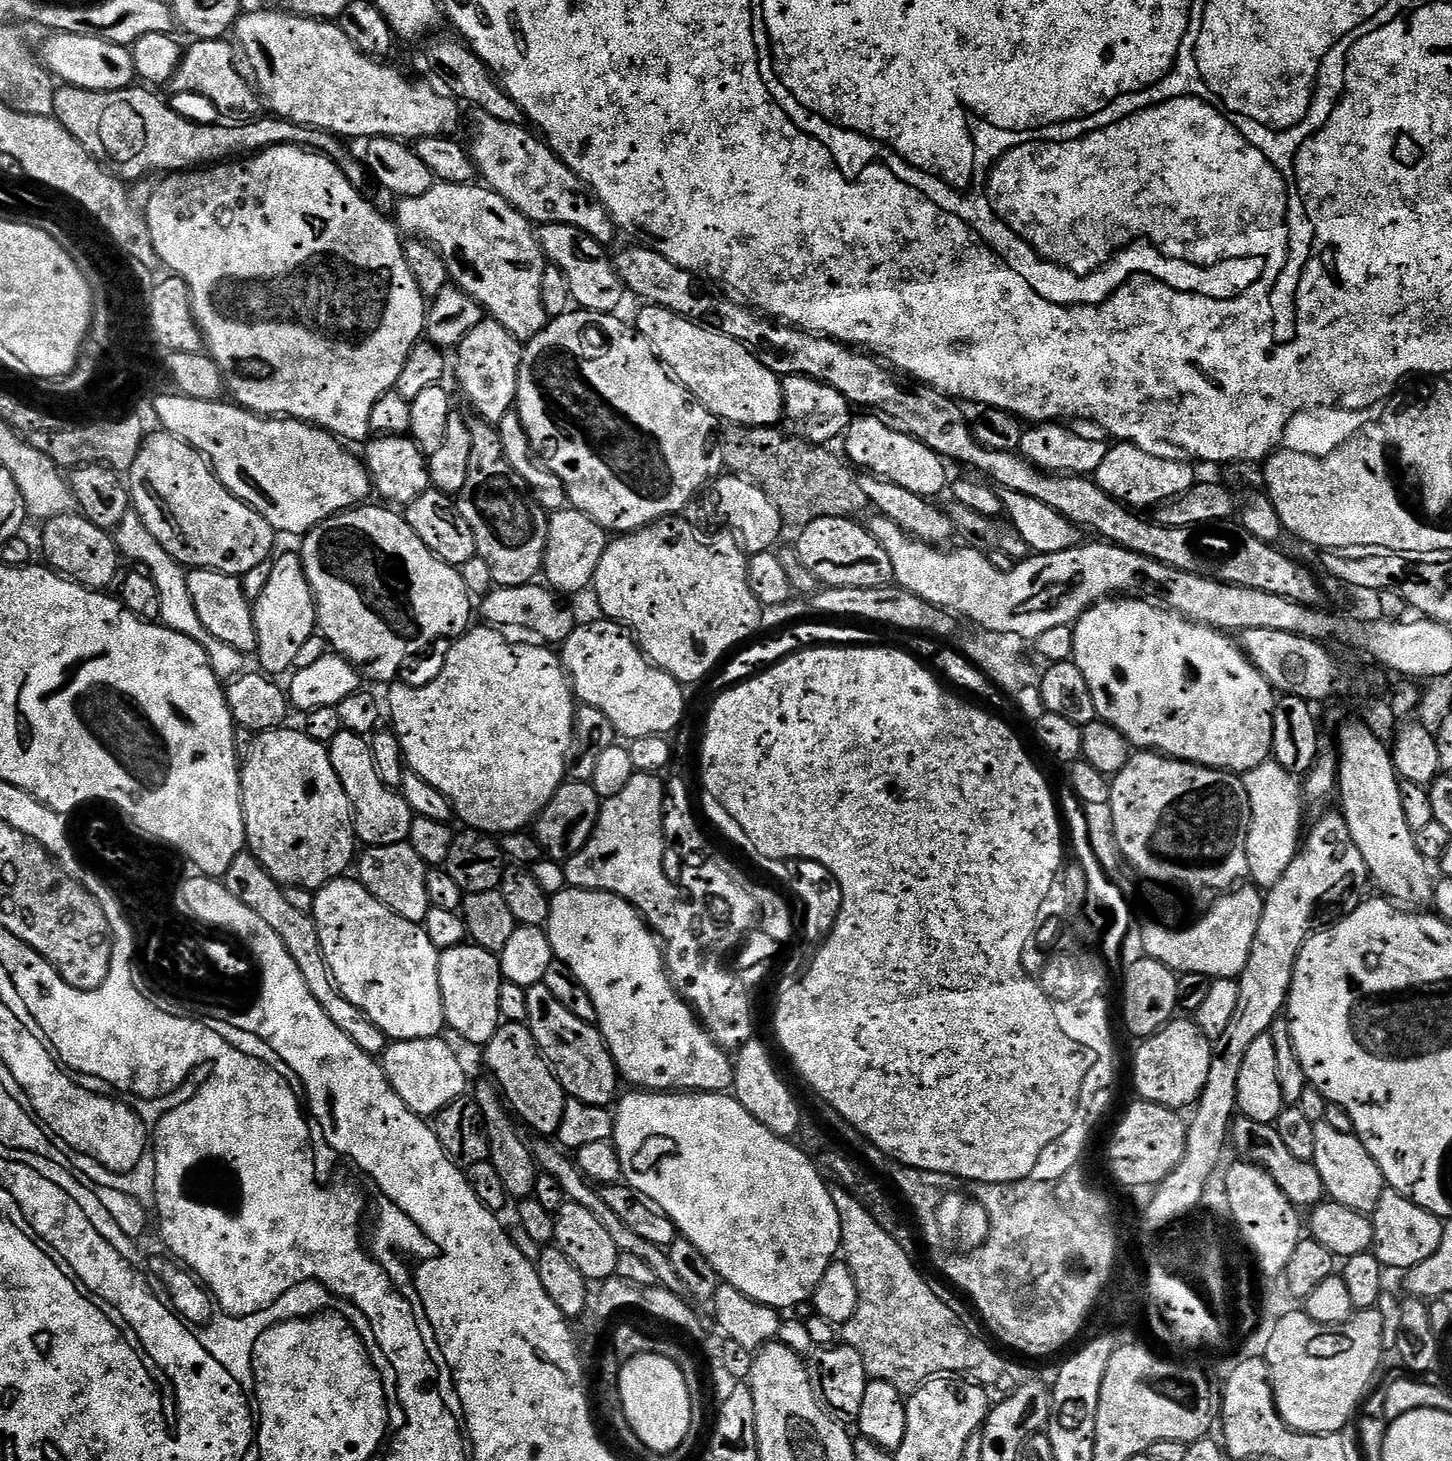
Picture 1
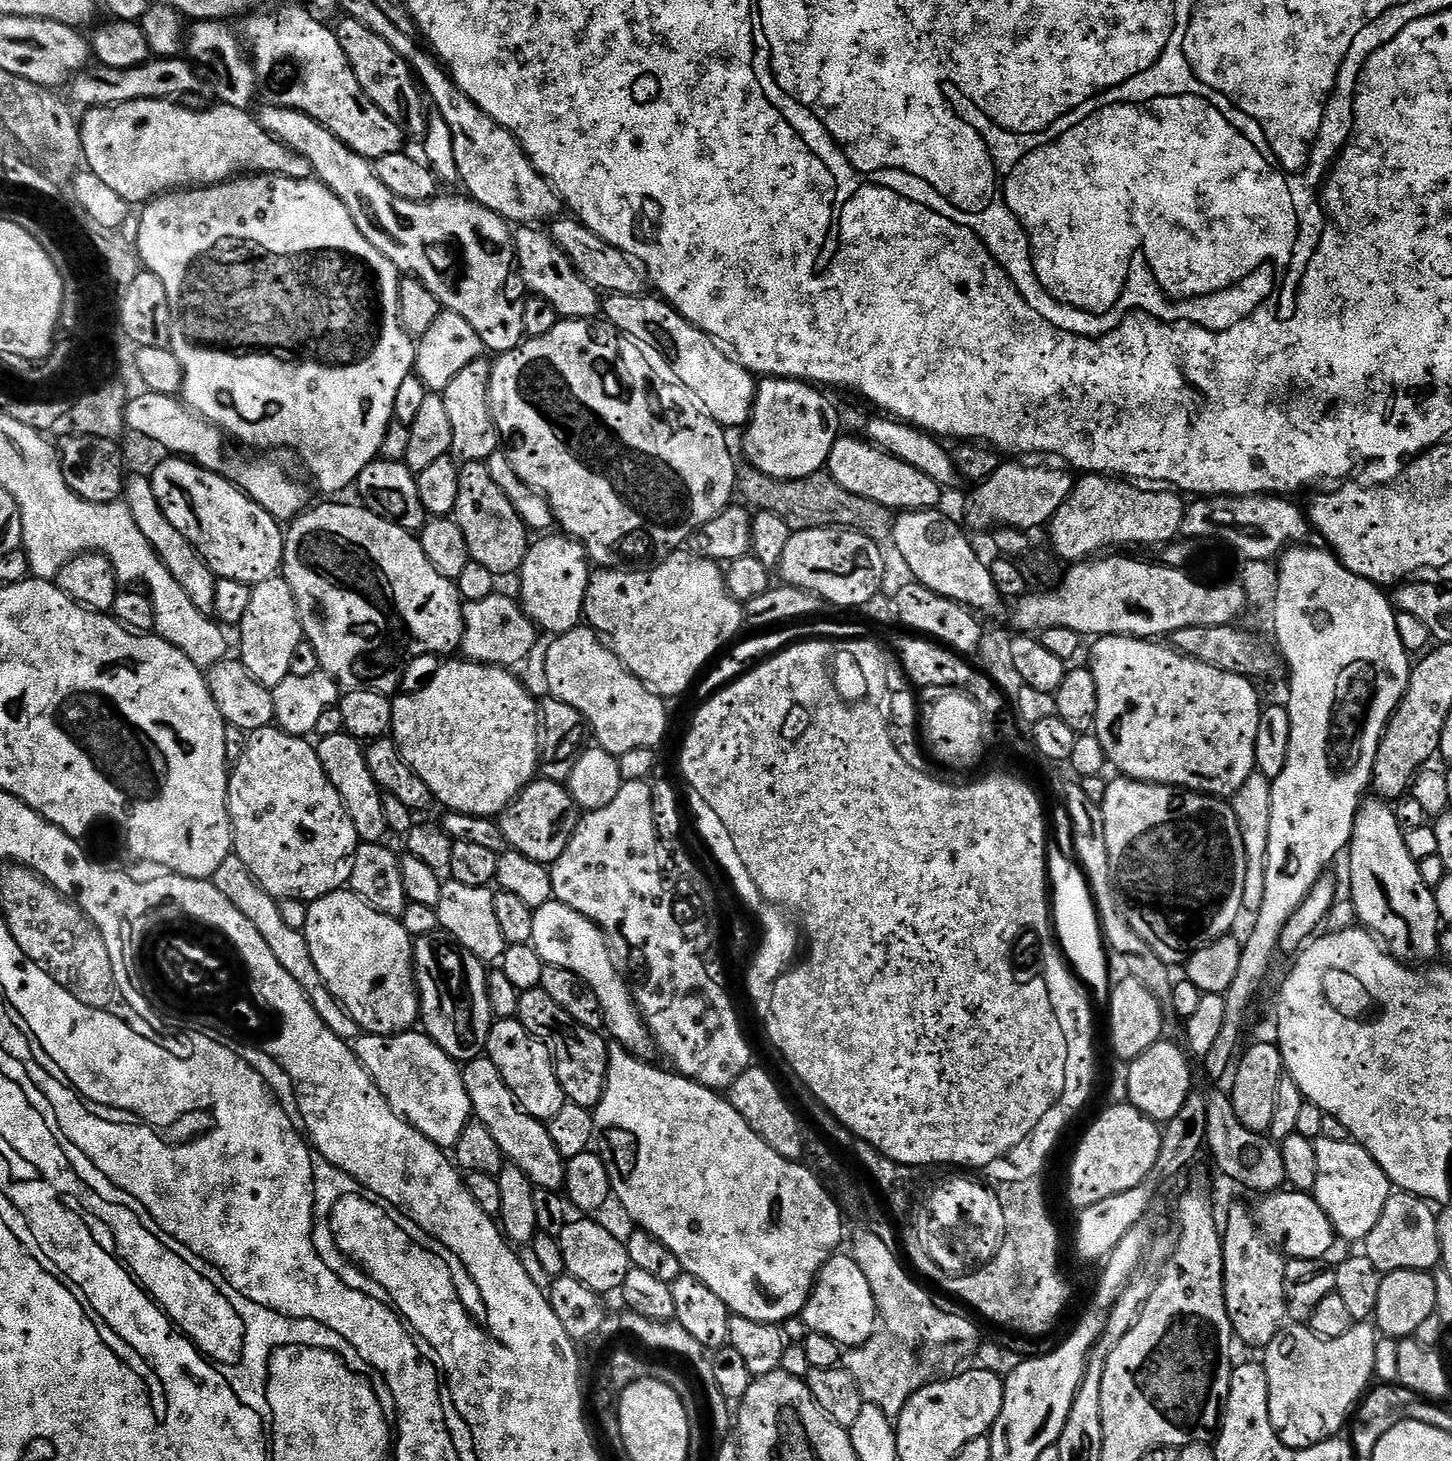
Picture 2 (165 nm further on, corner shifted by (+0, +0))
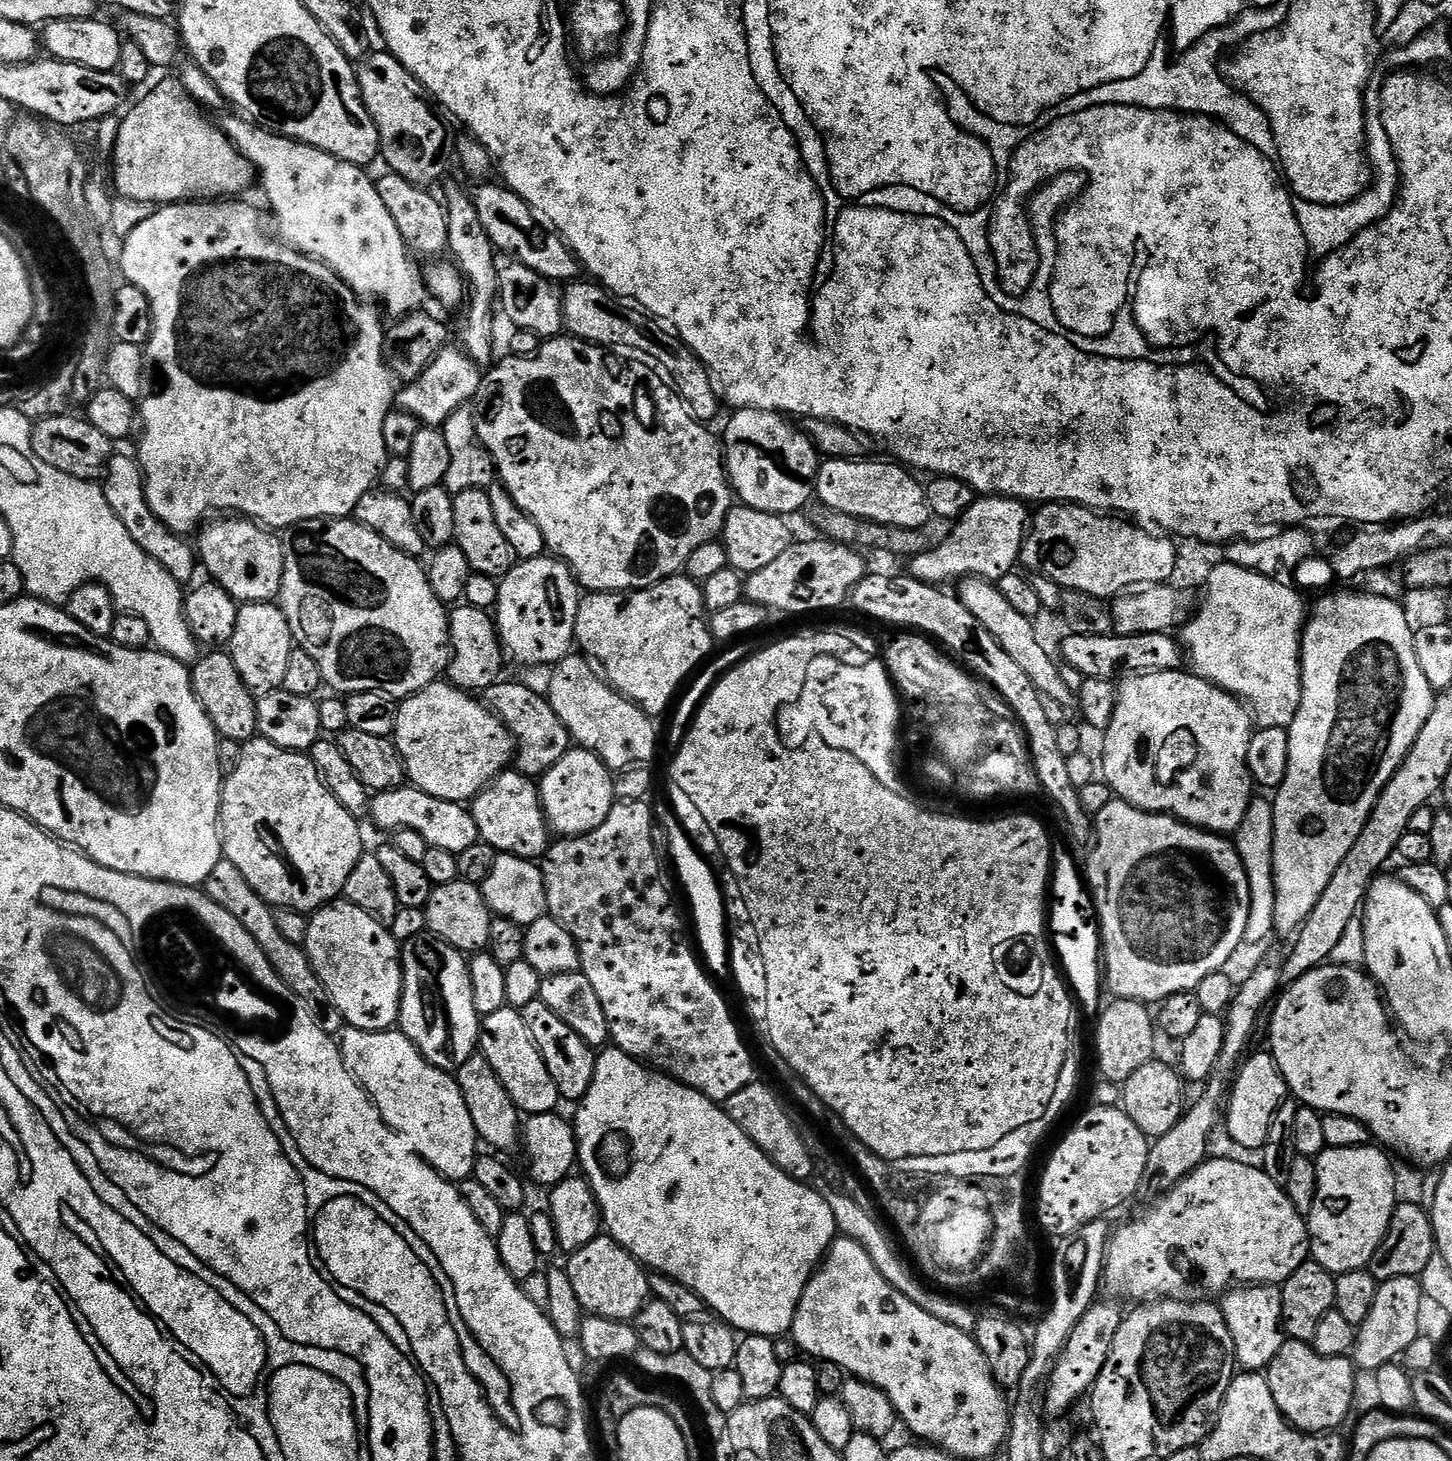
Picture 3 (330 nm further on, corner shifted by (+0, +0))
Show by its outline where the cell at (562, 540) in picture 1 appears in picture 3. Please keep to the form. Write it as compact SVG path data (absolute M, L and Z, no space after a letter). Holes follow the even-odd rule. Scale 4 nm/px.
M545 554L533 560L522 560L499 581L494 607L496 630L507 655L516 664L551 666L573 651L576 638L576 615L582 589L571 568L563 560Z

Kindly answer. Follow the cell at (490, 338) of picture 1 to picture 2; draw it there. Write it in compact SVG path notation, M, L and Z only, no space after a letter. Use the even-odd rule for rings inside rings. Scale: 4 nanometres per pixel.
M481 358L470 362L470 366L466 366L466 370L462 370L458 374L458 378L454 378L454 382L450 382L450 386L446 386L442 393L450 417L450 430L452 431L451 455L460 464L485 463L502 444L490 410L492 364L486 361L487 359Z

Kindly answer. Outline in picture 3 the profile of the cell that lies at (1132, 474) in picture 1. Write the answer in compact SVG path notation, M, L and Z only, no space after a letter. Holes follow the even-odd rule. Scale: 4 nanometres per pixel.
M1048 502L1037 508L1020 550L1020 564L1028 567L1029 573L1052 580L1062 590L1073 588L1101 598L1116 598L1137 586L1169 583L1177 545L1167 535L1153 534L1127 519L1113 518L1080 504Z

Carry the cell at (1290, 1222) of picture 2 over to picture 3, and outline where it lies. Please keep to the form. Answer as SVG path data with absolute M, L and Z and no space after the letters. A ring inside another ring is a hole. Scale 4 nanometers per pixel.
M1205 1160L1189 1176L1182 1178L1170 1191L1145 1208L1148 1209L1137 1220L1111 1233L1108 1252L1104 1255L1103 1283L1110 1291L1121 1292L1136 1300L1132 1302L1165 1298L1199 1300L1202 1296L1200 1284L1206 1291L1217 1294L1237 1286L1280 1286L1310 1256L1305 1213L1297 1210L1288 1193L1264 1172L1263 1167L1256 1165L1255 1168L1240 1160Z

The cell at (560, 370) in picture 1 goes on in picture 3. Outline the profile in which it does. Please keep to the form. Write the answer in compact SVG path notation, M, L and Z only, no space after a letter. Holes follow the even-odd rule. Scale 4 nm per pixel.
M561 334L555 338L548 338L541 343L539 350L533 356L514 356L509 355L508 360L504 360L500 365L489 367L483 373L480 381L480 388L476 391L476 398L474 401L474 411L476 414L476 429L478 430L478 438L484 449L492 456L492 464L496 467L496 474L499 483L504 485L504 488L510 494L510 498L514 498L514 502L518 507L525 512L534 522L538 522L538 530L542 530L542 538L544 539L544 547L557 560L563 560L572 570L573 576L576 577L576 583L580 585L581 589L588 592L637 592L639 588L649 588L658 582L668 579L670 576L677 575L683 569L684 563L690 558L690 554L694 554L694 550L698 550L698 546L702 546L706 542L717 539L720 531L724 528L724 519L728 511L732 509L734 503L734 493L728 482L728 474L724 470L724 454L722 451L722 444L719 439L712 437L711 427L705 426L701 421L695 420L691 412L686 414L674 414L674 416L658 416L656 420L650 418L644 412L634 412L634 406L626 406L626 390L624 384L618 386L616 384L616 364L621 357L617 353L601 348L598 344L592 344L588 340L577 340L571 334Z

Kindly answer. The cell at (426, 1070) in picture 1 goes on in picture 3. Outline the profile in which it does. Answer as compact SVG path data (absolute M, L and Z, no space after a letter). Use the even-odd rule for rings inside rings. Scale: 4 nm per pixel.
M348 1026L340 1033L338 1043L346 1070L350 1070L354 1079L363 1086L365 1094L374 1102L386 1123L398 1134L405 1136L414 1146L416 1153L439 1176L453 1182L469 1179L476 1165L478 1137L474 1119L471 1118L466 1098L459 1089L457 1077L434 1066L416 1049L414 1042L410 1042L410 1038L406 1038L399 1030L367 1032Z

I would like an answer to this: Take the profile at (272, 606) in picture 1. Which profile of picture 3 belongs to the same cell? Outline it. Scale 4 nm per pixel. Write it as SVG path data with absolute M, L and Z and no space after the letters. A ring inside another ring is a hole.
M276 602L240 604L239 610L238 622L234 626L234 638L230 645L230 655L234 666L238 666L238 674L242 682L246 682L246 686L254 694L275 692L283 685L286 678L286 665L290 663L290 654L294 647L290 622L286 622L286 614Z

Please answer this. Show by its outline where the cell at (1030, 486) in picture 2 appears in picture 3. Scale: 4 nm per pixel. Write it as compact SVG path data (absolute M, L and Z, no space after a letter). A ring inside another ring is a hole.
M980 496L961 514L960 519L951 525L944 541L934 551L911 557L910 575L915 580L933 586L948 586L944 584L950 583L951 580L959 582L965 578L1000 581L1004 575L1012 574L1020 564L1020 550L1030 523L1030 508L1029 512L1028 508L1029 505L1025 501L1015 500L1009 496Z

